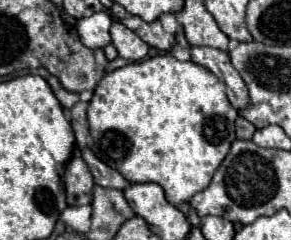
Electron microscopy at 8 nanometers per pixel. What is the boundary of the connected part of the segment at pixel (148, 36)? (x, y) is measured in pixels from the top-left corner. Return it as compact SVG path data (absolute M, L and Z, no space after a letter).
M125 17L121 19L129 29L133 29L149 47L161 49L161 51L171 51L175 47L175 35L167 33L159 21L147 23L141 17Z

